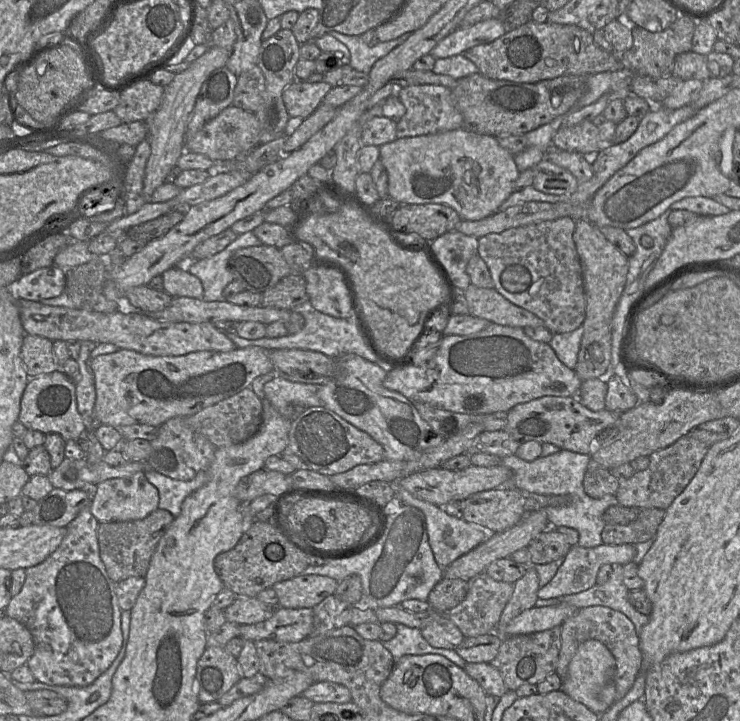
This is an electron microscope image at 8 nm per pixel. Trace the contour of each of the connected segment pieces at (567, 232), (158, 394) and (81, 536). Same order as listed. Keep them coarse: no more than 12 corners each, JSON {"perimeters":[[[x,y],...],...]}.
{"perimeters":[[[572,218],[478,238],[496,291],[553,334],[585,319]],[[262,347],[91,360],[98,424],[160,427],[274,370]],[[86,504],[6,616],[39,682],[84,687],[123,641]]]}

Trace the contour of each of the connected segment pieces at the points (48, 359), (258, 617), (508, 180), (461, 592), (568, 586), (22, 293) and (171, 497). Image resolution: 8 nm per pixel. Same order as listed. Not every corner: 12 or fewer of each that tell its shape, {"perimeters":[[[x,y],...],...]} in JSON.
{"perimeters":[[[25,334],[21,359],[29,378],[59,369],[53,341]],[[236,597],[226,621],[250,625],[269,619],[277,607],[256,597]],[[466,128],[379,146],[389,197],[496,212],[520,175]],[[443,577],[428,596],[441,614],[461,603],[468,581]],[[633,544],[573,546],[540,599],[583,592],[602,565],[633,561]],[[56,265],[22,274],[13,284],[18,299],[59,296],[65,270]],[[150,467],[145,476],[158,490],[159,508],[174,517],[184,499],[209,480],[208,469],[190,481]]]}

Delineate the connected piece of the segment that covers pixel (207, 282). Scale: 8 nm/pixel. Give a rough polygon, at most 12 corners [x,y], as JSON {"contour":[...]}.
{"contour":[[253,231],[238,235],[221,252],[185,264],[203,286],[204,301],[225,301],[234,280],[228,269],[240,248],[259,246]]}

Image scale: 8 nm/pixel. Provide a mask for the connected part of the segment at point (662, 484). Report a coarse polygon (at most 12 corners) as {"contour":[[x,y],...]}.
{"contour":[[690,435],[619,481],[625,507],[666,510],[709,447]]}

